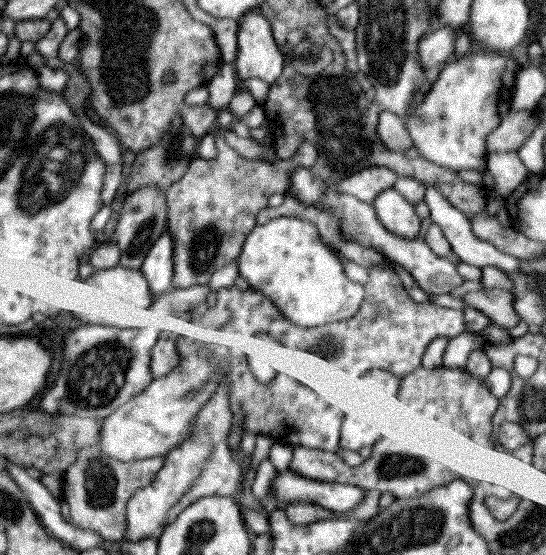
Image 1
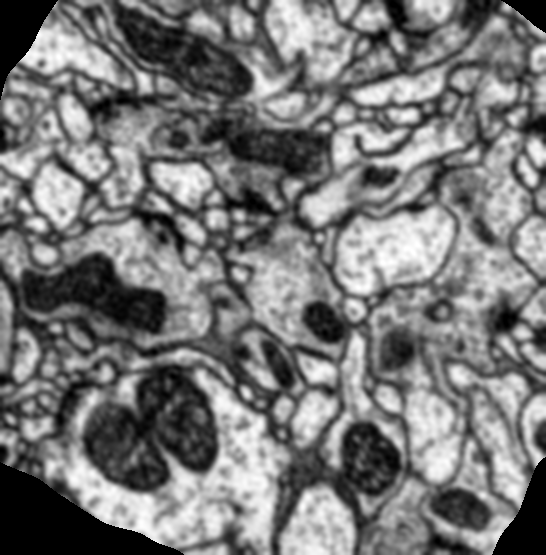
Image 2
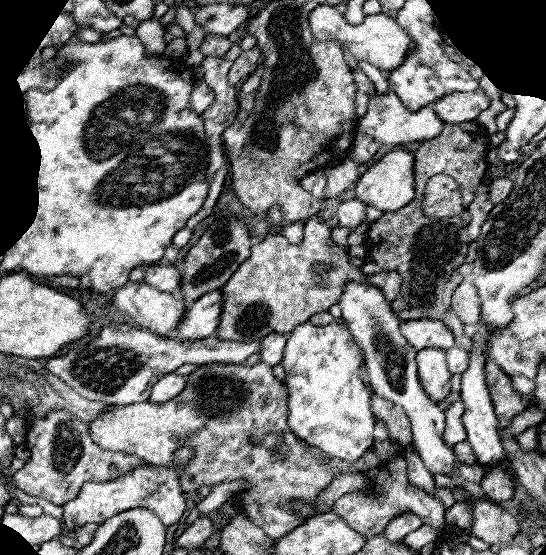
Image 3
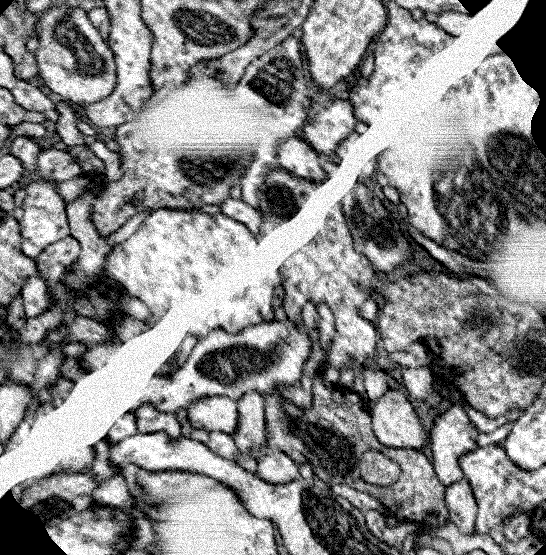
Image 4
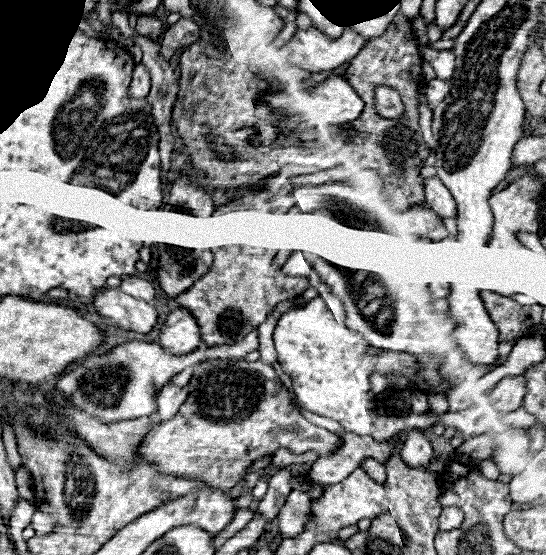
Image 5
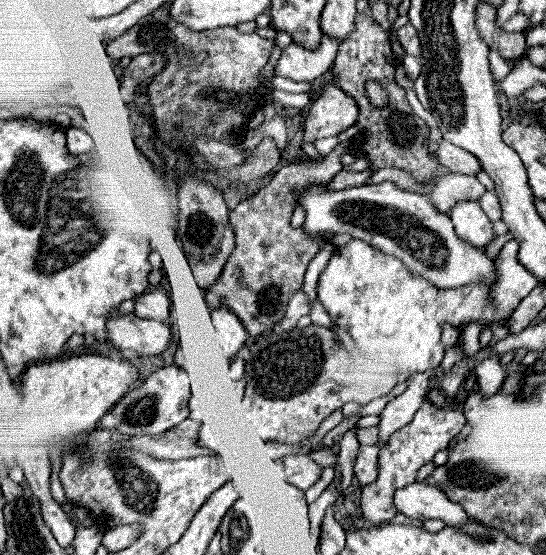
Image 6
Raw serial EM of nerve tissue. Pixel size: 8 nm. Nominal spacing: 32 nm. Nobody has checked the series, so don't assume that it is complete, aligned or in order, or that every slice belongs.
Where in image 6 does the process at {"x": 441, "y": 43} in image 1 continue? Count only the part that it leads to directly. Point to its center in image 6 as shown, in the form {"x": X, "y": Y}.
{"x": 524, "y": 77}

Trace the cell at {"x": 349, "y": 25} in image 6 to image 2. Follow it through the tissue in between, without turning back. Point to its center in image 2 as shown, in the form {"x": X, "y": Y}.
{"x": 77, "y": 118}

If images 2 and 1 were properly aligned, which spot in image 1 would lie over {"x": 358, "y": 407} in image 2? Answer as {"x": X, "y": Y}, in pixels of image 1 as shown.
{"x": 139, "y": 340}

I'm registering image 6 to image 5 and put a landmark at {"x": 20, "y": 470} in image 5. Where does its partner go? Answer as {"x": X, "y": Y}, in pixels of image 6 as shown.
{"x": 75, "y": 509}

